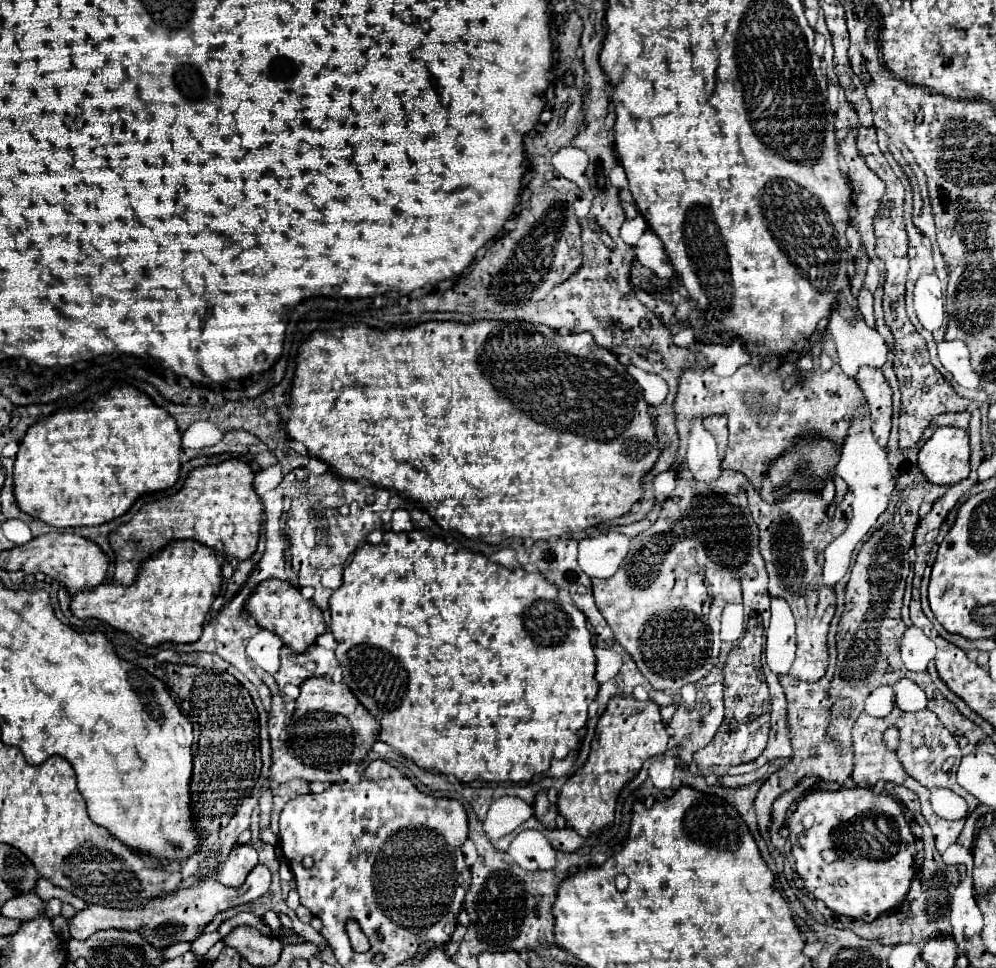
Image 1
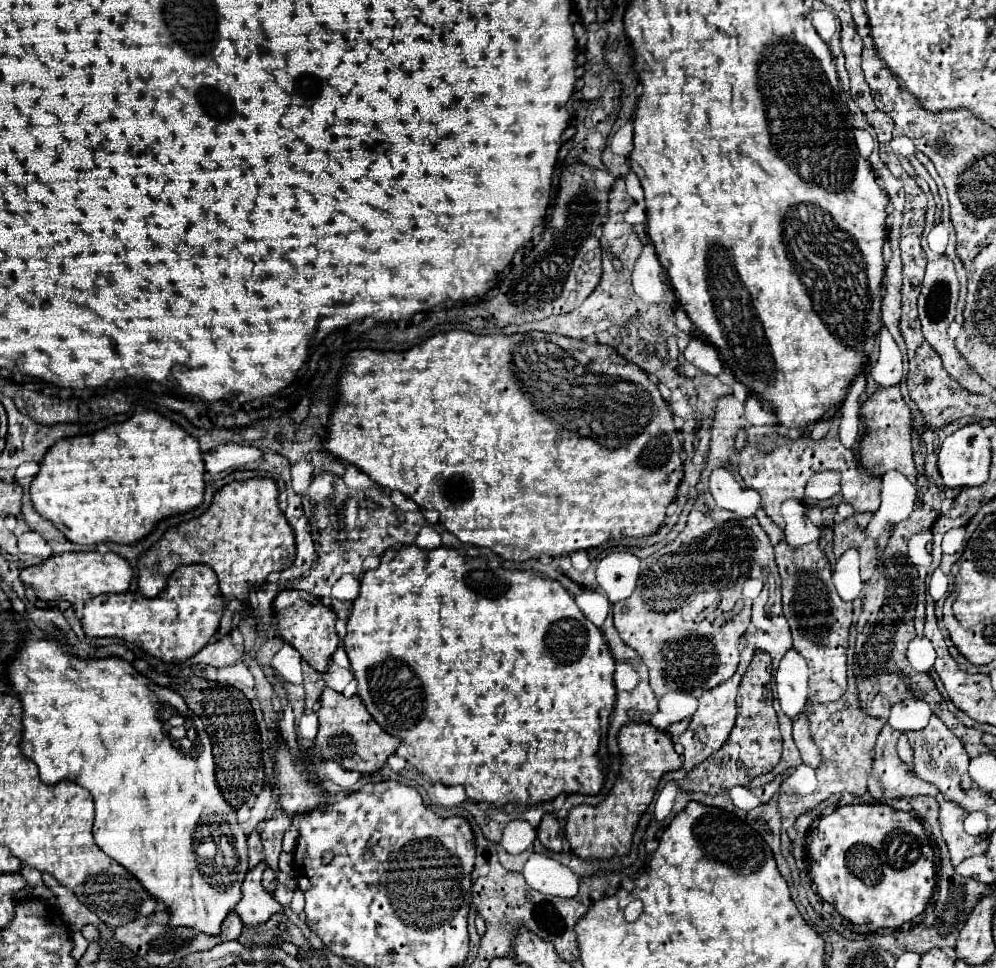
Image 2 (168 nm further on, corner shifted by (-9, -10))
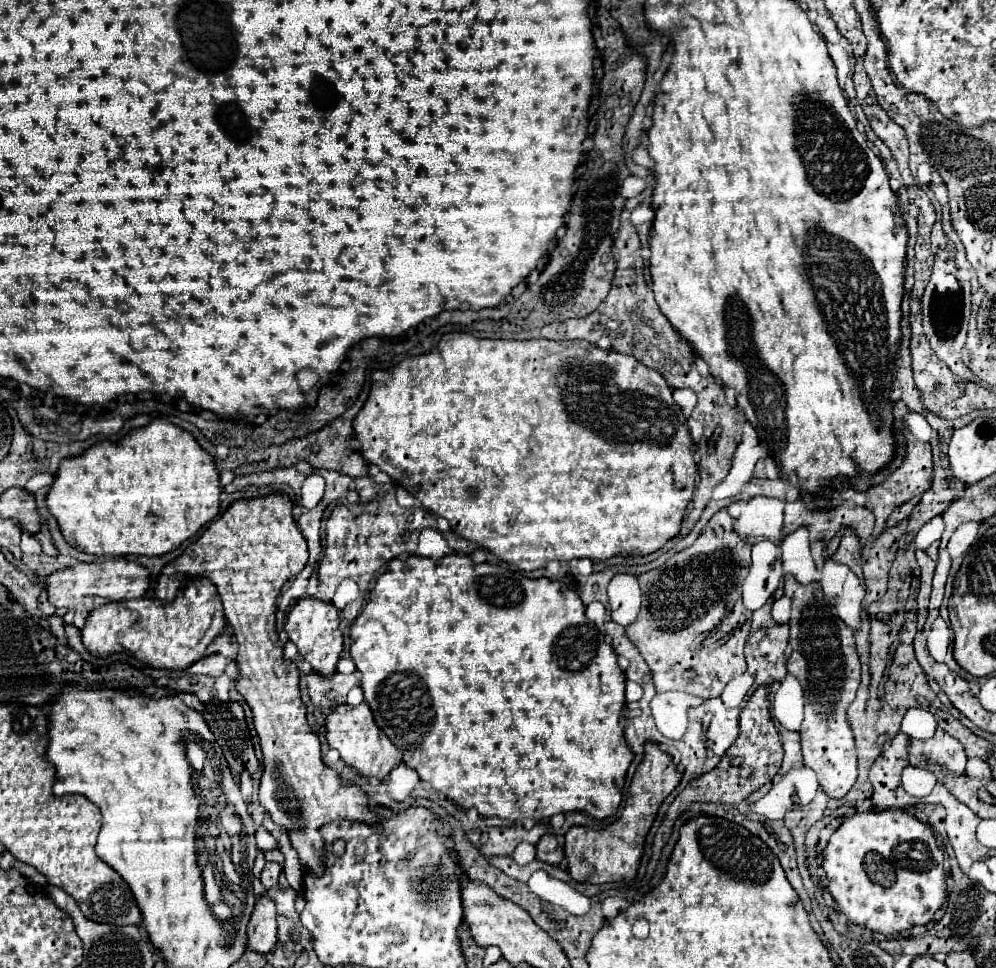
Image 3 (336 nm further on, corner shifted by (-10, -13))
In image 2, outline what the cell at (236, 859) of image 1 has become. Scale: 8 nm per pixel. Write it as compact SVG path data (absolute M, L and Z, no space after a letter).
M266 863L256 865L248 871L242 883L242 899L236 905L236 915L240 915L244 927L264 925L274 913L282 911L280 903L262 887L262 871Z

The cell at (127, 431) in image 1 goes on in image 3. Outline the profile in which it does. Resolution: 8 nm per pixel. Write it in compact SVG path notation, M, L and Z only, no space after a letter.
M155 418L155 422L135 428L123 440L99 442L79 456L63 458L45 504L55 516L63 538L81 552L97 556L161 556L175 550L217 516L221 494L217 476L211 454L197 444L193 434L163 418Z

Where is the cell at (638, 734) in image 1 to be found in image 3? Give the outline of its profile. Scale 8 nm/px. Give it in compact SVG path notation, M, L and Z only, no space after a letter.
M647 742L643 752L643 760L637 766L637 772L629 786L629 798L625 808L617 820L613 820L605 828L585 828L585 826L571 826L565 834L565 856L569 860L569 872L577 882L589 884L603 884L603 882L619 882L631 880L637 872L641 854L643 854L643 840L657 816L661 802L677 788L681 780L681 772L677 770L673 758L663 752L657 744Z

